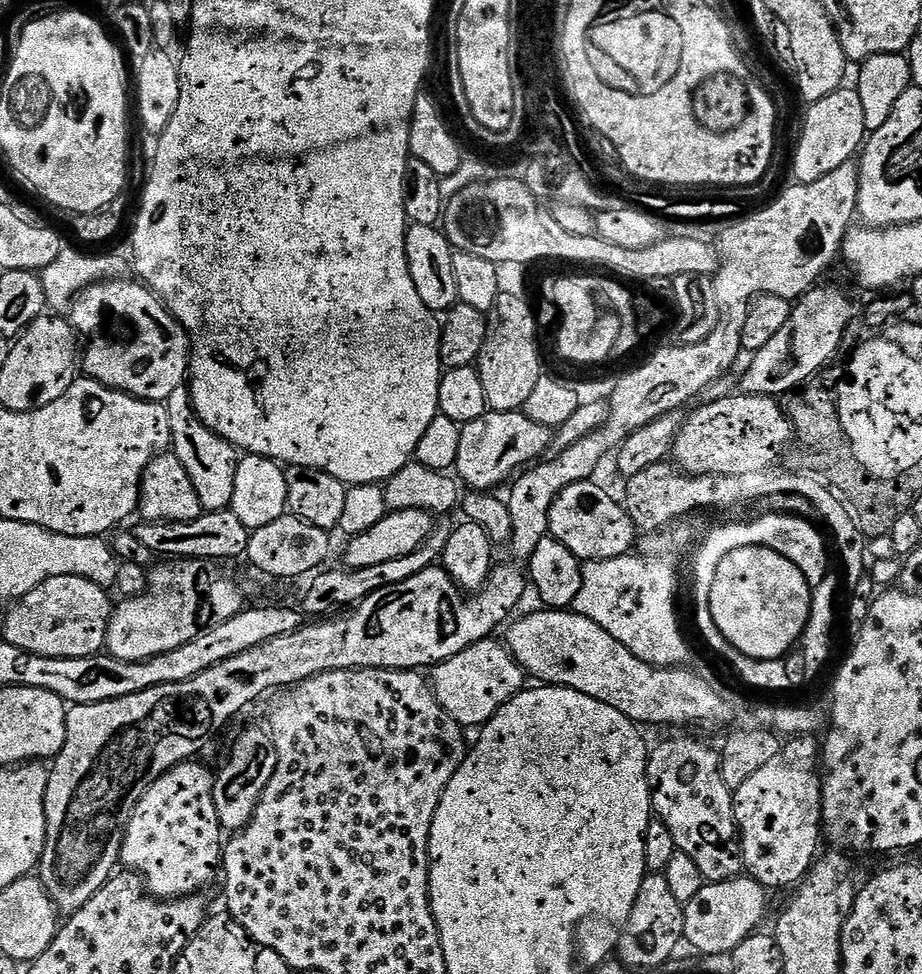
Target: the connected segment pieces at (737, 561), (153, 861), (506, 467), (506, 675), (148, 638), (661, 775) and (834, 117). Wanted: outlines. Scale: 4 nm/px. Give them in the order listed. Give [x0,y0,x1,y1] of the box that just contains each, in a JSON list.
[[710,547,813,660],[120,762,222,900],[454,410,554,490],[434,638,526,730],[104,560,209,662],[648,736,743,883],[791,86,866,184]]

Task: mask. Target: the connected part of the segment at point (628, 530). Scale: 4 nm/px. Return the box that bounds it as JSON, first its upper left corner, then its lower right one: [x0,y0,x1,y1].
[548,480,638,562]

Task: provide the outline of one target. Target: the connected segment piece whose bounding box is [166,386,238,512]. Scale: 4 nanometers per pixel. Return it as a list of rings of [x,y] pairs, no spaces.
[[[181,386],[178,390],[174,390],[166,402],[166,407],[172,435],[171,451],[178,458],[178,462],[186,466],[186,474],[190,474],[190,482],[194,482],[194,494],[198,494],[201,509],[204,512],[222,512],[231,509],[238,449],[197,418],[196,411],[192,409],[192,397],[187,387]]]

